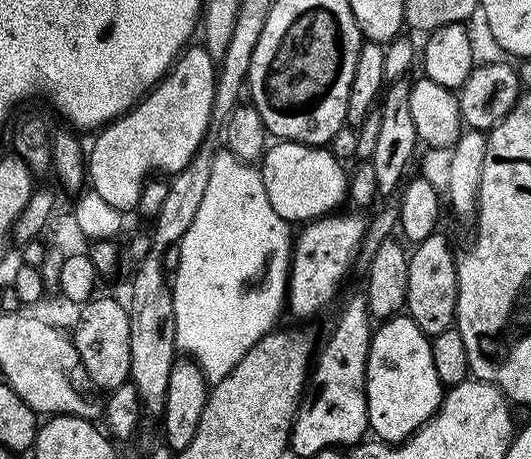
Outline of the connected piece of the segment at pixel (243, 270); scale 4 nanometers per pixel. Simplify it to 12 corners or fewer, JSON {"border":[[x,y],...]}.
{"border":[[211,164],[175,336],[216,384],[278,325],[295,234],[256,165]]}

